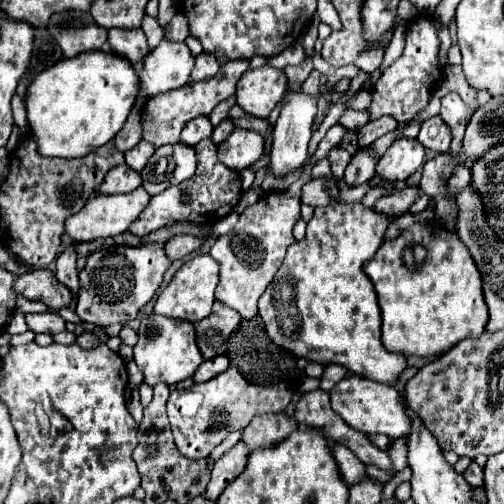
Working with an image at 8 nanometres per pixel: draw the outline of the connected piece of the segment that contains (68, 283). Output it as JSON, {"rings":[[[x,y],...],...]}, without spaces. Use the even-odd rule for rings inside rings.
{"rings":[[[69,245],[65,253],[57,257],[57,271],[55,271],[55,277],[63,281],[63,285],[73,293],[73,299],[77,299],[79,293],[79,271],[75,267],[75,261],[77,261],[77,253],[73,245]]]}

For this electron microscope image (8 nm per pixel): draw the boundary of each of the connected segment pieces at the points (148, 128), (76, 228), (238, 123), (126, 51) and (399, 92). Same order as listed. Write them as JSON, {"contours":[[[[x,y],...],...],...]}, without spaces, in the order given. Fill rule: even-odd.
{"contours":[[[[229,61],[227,65],[221,65],[219,73],[207,79],[205,83],[201,81],[187,83],[183,89],[173,89],[173,91],[151,97],[151,101],[147,101],[141,111],[143,139],[149,141],[153,147],[161,147],[167,143],[179,143],[179,133],[187,121],[201,117],[201,115],[209,115],[215,109],[215,105],[235,95],[235,85],[241,79],[241,75],[247,71],[247,67],[249,67],[247,61]]],[[[143,187],[127,193],[127,195],[111,195],[111,197],[105,197],[101,193],[97,193],[95,197],[91,197],[91,201],[75,215],[71,215],[67,221],[65,221],[65,233],[81,243],[81,241],[95,241],[95,239],[101,239],[101,237],[115,237],[119,233],[125,233],[127,227],[137,219],[137,215],[143,211],[143,207],[147,207],[149,203],[149,195],[145,193]]],[[[233,105],[233,107],[229,109],[227,119],[237,128],[257,131],[257,133],[261,133],[261,135],[273,133],[273,127],[267,123],[267,119],[259,121],[259,119],[255,119],[255,117],[249,117],[247,113],[243,113],[243,109],[239,109],[239,105]]],[[[109,29],[109,45],[111,51],[119,57],[125,57],[129,63],[141,61],[147,53],[151,53],[151,47],[147,45],[145,33],[141,29]]],[[[423,15],[415,23],[411,23],[407,27],[405,39],[407,39],[407,45],[403,55],[391,67],[387,67],[371,87],[373,101],[367,107],[371,121],[383,115],[391,115],[397,123],[409,123],[417,113],[421,113],[429,105],[431,91],[441,79],[443,71],[439,67],[439,37],[431,19]]]]}

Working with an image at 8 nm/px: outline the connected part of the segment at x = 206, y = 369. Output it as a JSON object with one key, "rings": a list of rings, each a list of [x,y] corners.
{"rings":[[[219,355],[219,357],[211,359],[211,361],[205,361],[205,363],[195,371],[193,381],[195,381],[195,383],[209,381],[209,379],[213,379],[215,375],[219,375],[219,373],[223,373],[223,371],[227,371],[227,369],[229,369],[229,359],[227,359],[225,355]]]}

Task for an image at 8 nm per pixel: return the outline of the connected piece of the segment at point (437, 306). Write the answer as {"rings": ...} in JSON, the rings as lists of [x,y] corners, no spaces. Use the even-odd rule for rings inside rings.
{"rings":[[[439,221],[411,225],[401,231],[397,239],[383,241],[373,259],[363,265],[363,271],[371,279],[381,307],[381,341],[389,351],[401,351],[405,355],[431,357],[449,351],[455,343],[467,337],[479,337],[487,325],[487,305],[481,291],[481,275],[469,249],[459,241],[455,231],[449,231]]]}

